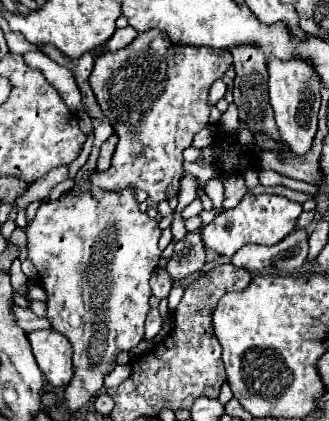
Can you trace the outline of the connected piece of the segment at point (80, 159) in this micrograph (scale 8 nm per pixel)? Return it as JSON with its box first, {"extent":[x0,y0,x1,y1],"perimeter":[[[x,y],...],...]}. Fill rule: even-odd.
{"extent":[68,132,94,179],"perimeter":[[[91,132],[87,137],[85,144],[83,145],[83,148],[79,156],[72,163],[68,165],[69,179],[74,179],[79,169],[86,163],[92,149],[93,140],[94,140],[94,133]]]}

